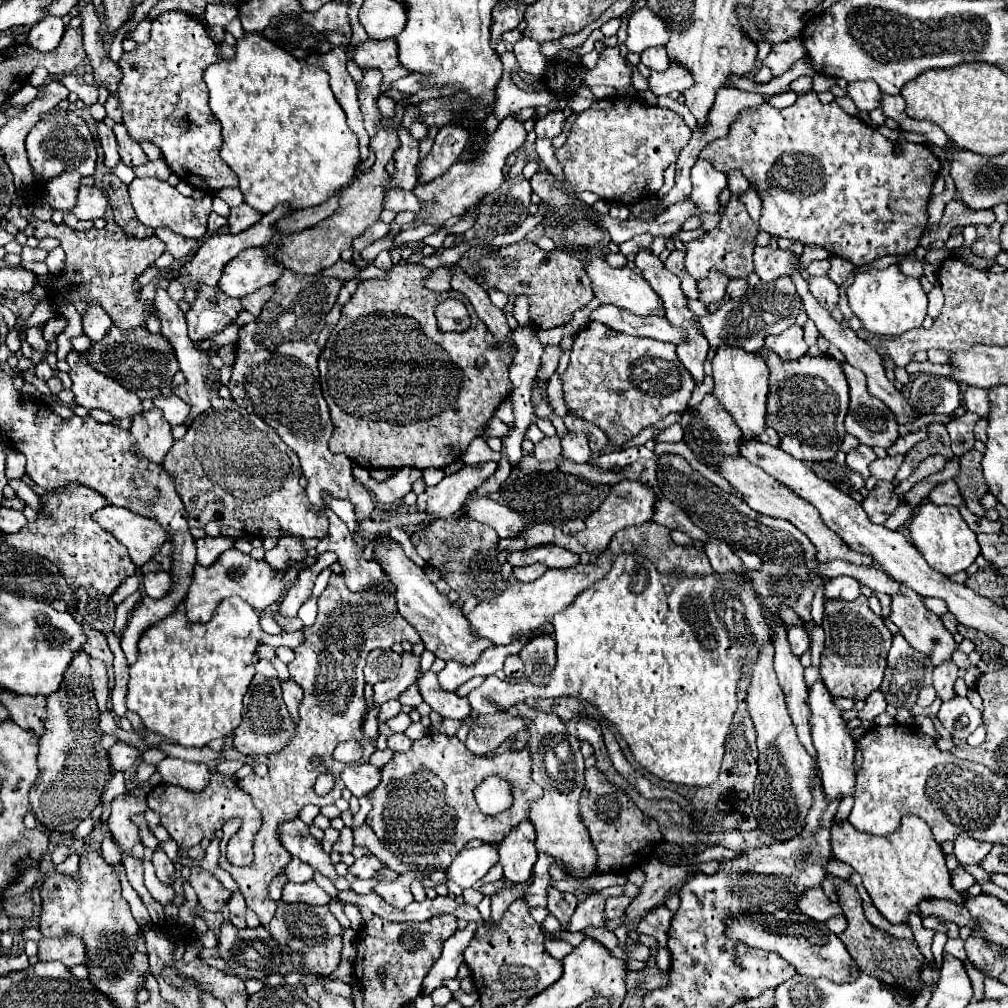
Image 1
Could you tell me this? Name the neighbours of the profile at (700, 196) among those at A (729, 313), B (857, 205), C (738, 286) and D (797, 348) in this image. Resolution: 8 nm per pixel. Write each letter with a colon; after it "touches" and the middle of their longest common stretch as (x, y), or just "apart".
A: apart
B: touches (713, 164)
C: apart
D: apart

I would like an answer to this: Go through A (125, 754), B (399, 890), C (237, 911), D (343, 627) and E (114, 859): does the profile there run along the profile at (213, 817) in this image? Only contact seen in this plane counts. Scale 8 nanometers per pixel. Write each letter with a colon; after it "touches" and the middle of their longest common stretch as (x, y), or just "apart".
A: apart
B: apart
C: apart
D: touches (239, 828)
E: apart

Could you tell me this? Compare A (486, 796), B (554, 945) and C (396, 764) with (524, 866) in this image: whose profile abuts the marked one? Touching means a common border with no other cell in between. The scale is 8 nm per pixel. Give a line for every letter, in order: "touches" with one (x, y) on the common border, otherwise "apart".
A: apart
B: apart
C: touches (512, 828)

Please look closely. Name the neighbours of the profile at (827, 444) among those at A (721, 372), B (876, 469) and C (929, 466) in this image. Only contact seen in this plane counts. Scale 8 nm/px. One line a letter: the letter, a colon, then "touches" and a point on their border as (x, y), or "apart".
A: touches (767, 387)
B: apart
C: apart

